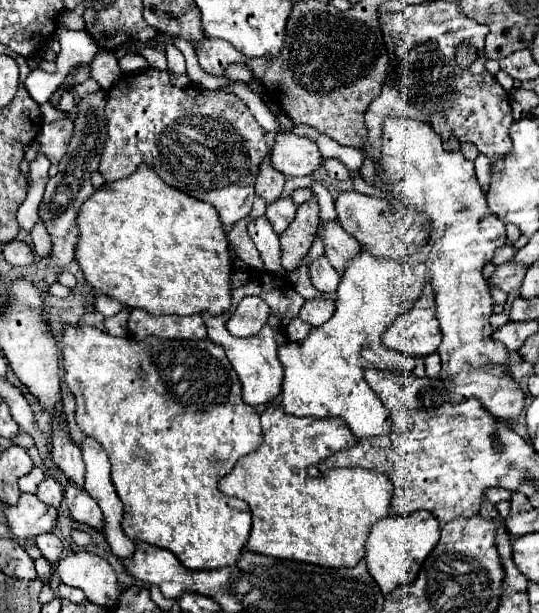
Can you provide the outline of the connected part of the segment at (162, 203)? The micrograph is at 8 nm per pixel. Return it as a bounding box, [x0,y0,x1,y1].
[76,166,232,316]

